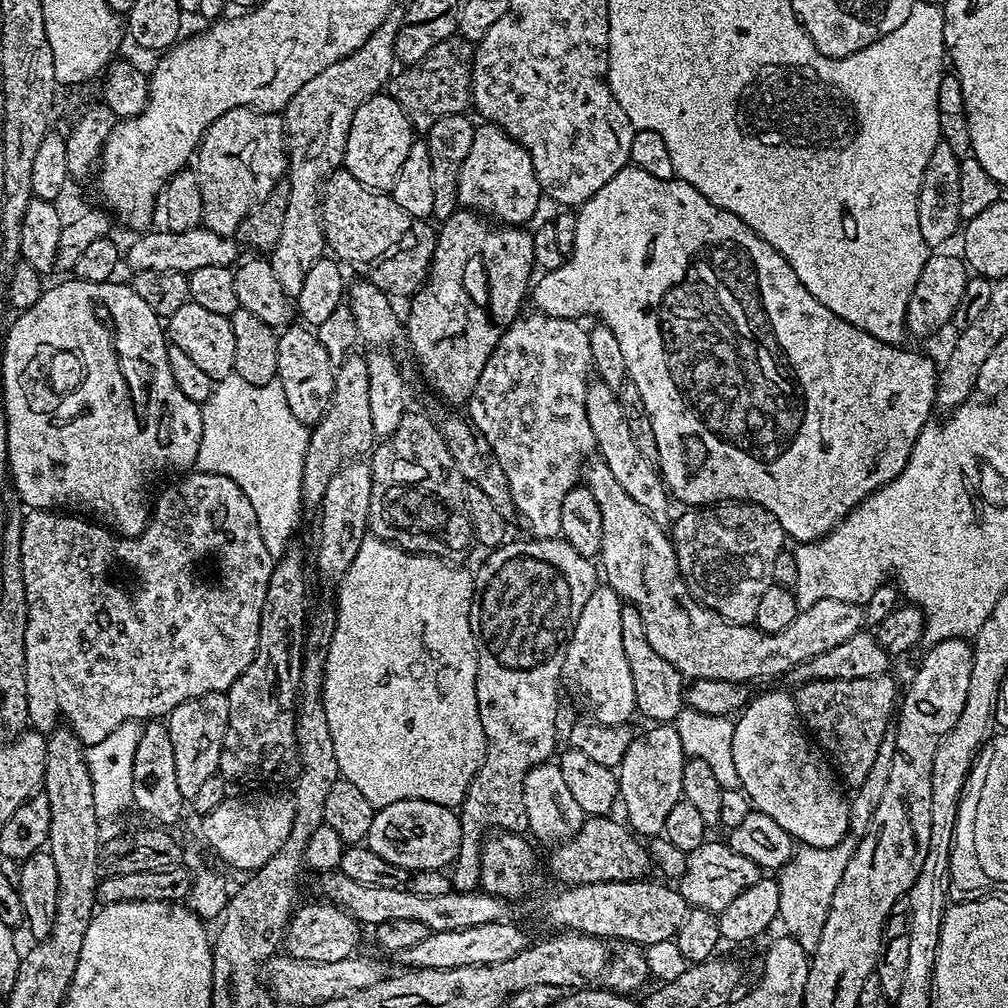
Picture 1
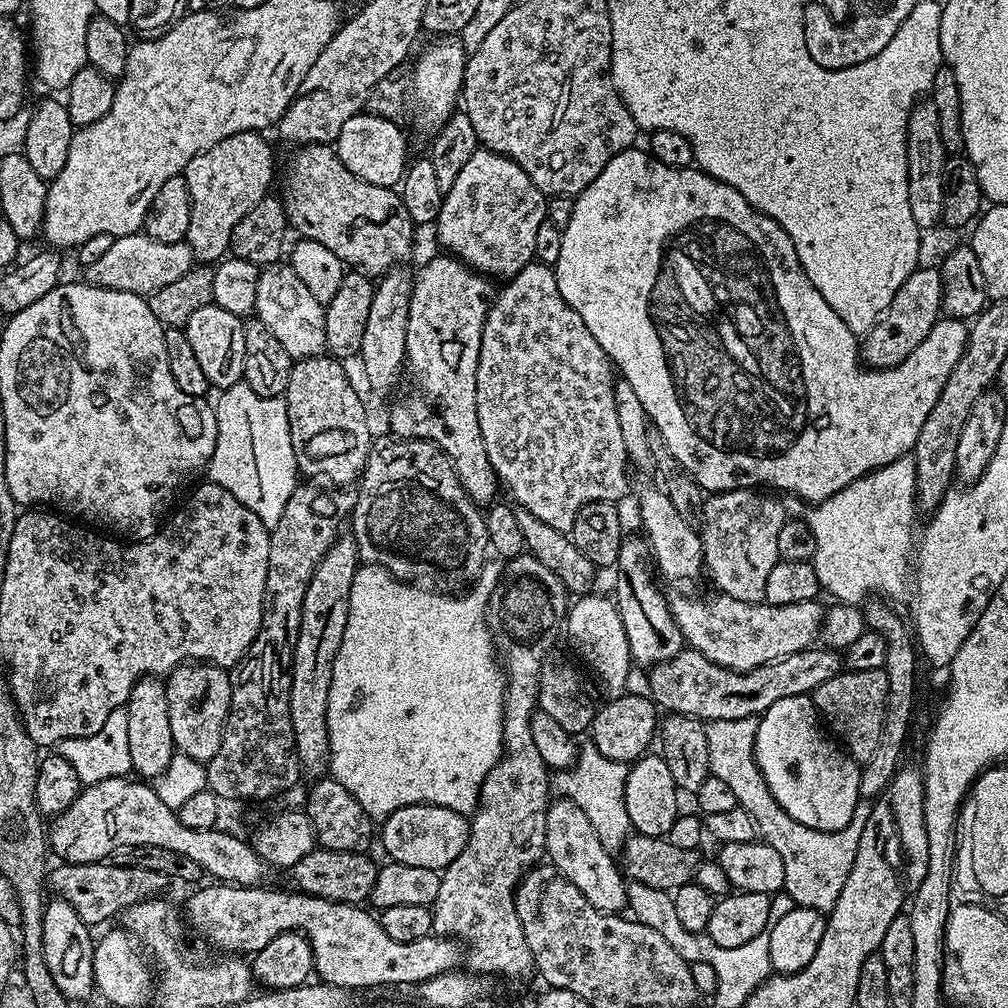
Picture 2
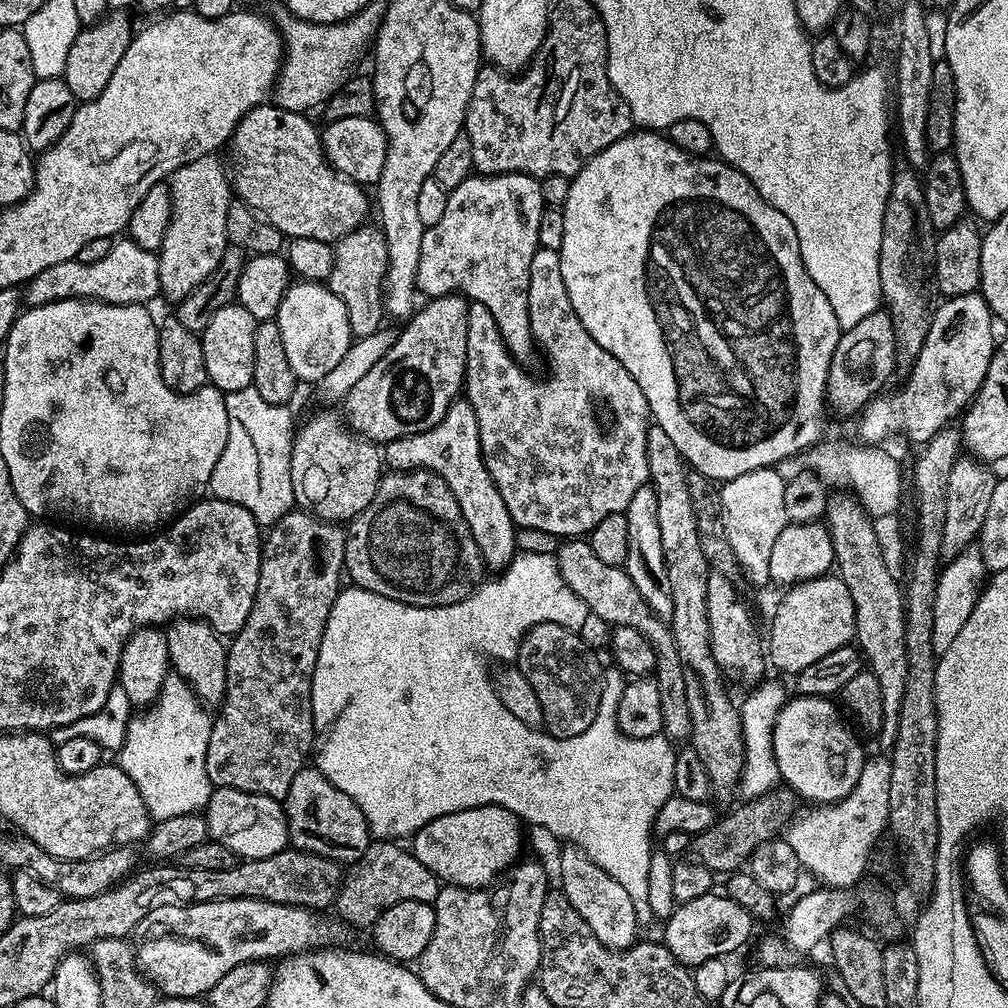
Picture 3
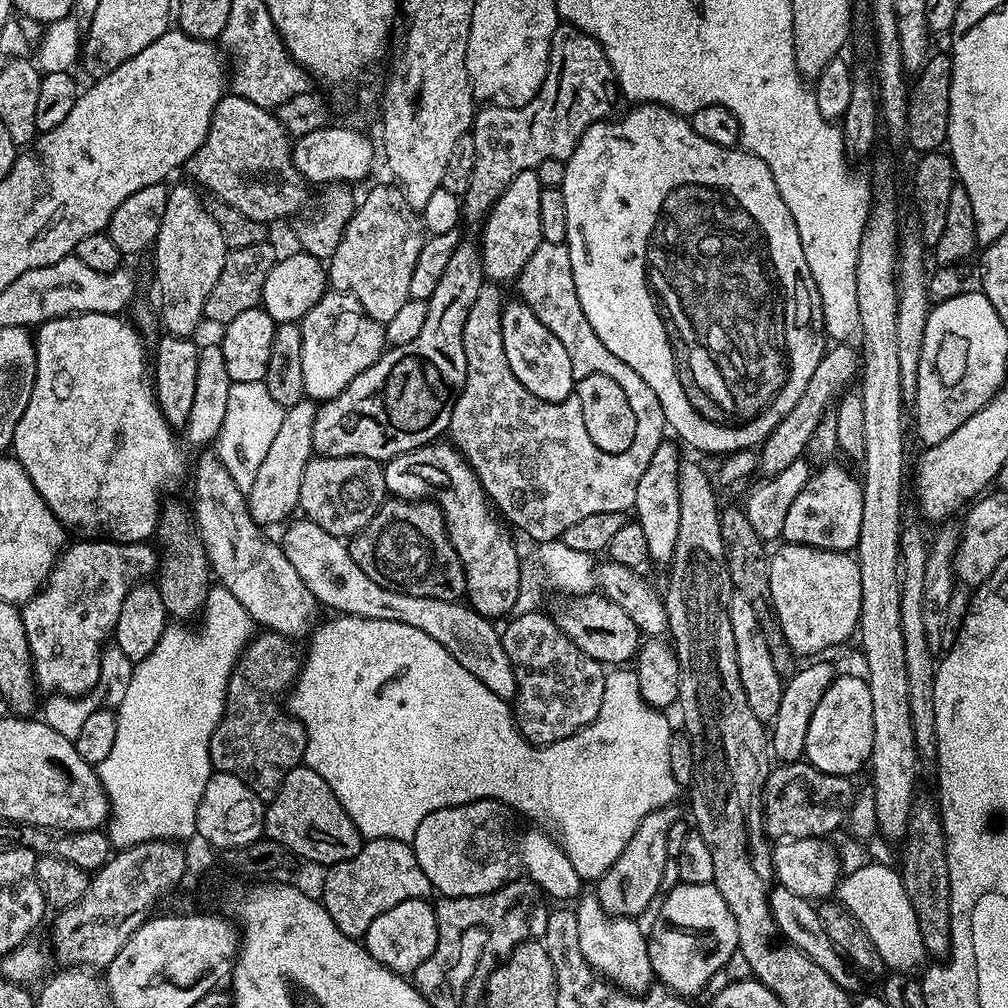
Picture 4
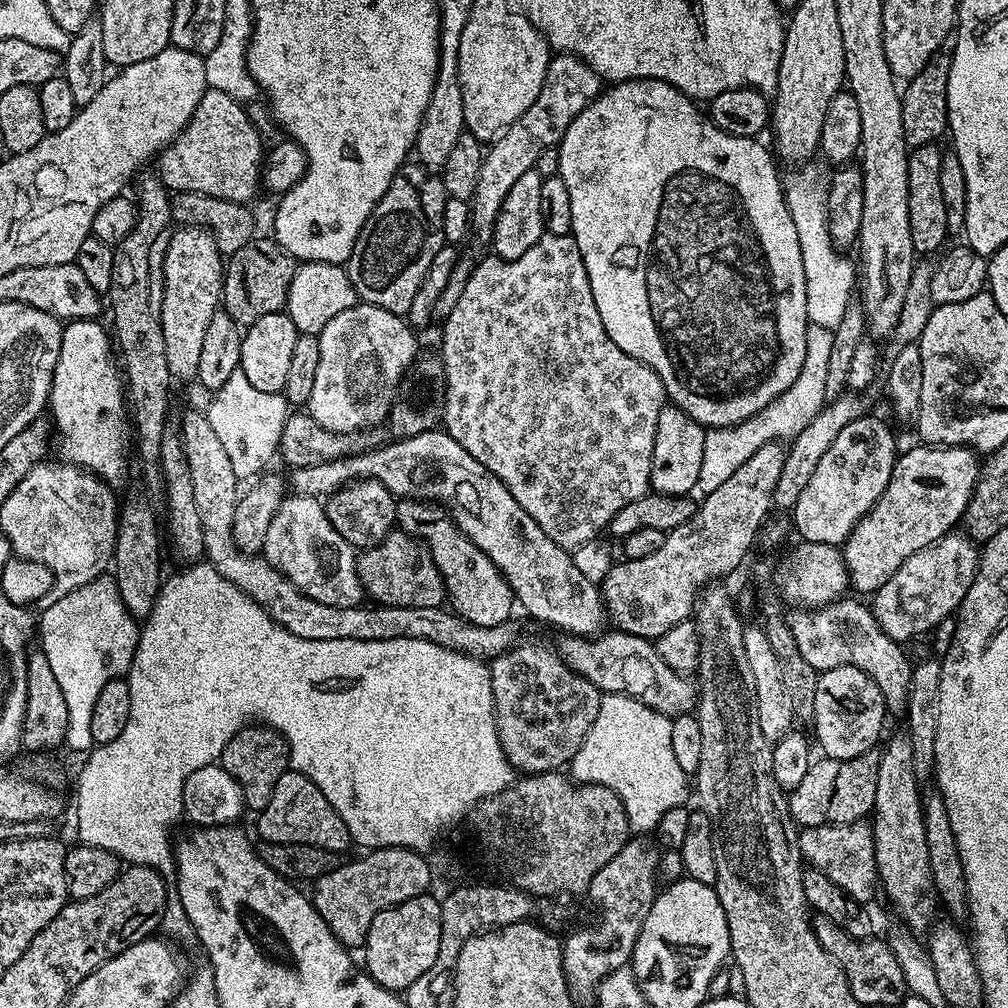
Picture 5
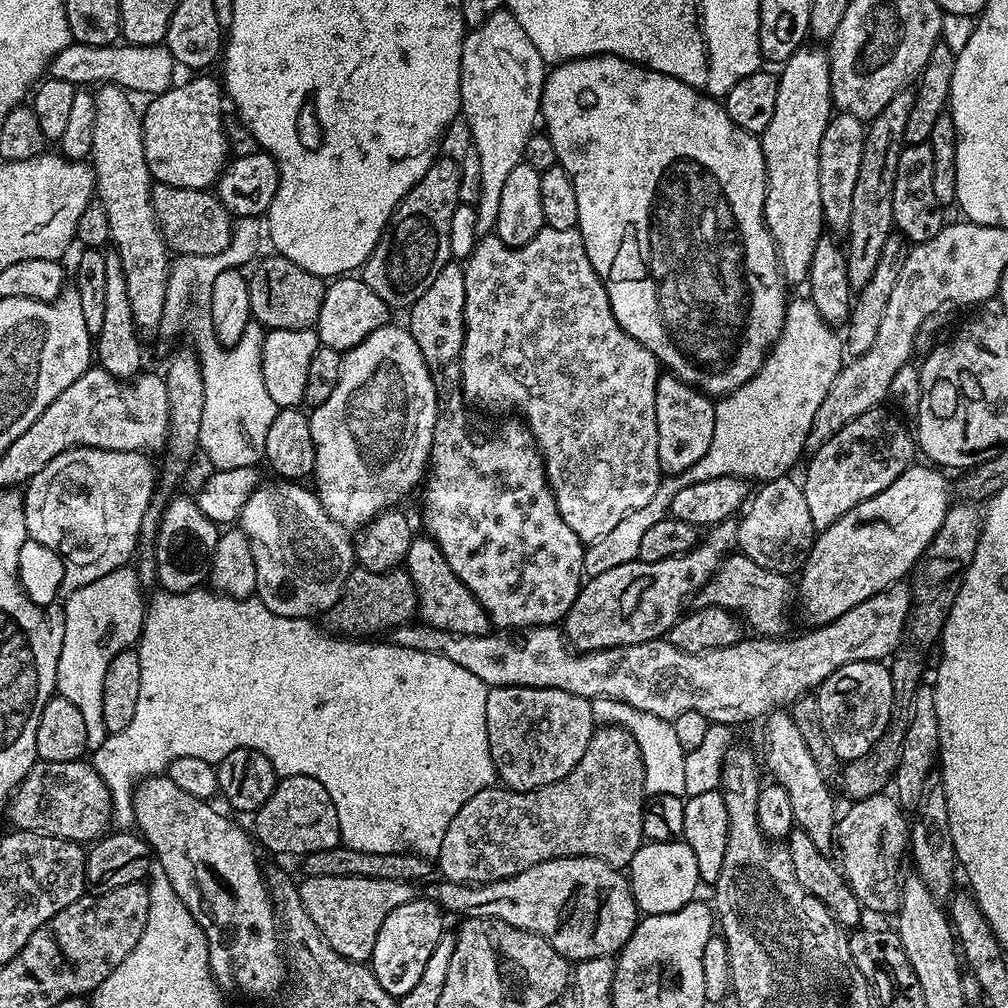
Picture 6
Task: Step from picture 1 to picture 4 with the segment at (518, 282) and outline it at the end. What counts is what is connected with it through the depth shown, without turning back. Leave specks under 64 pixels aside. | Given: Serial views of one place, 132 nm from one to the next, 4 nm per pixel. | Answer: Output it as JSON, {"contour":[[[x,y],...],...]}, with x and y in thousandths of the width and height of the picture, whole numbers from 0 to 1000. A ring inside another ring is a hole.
{"contour":[[[440,438],[420,440],[384,457],[381,460],[382,485],[393,494],[424,494],[437,503],[444,533],[462,569],[463,600],[480,612],[507,612],[513,606],[518,563],[518,555],[508,537],[509,529],[490,507],[471,466],[464,461],[464,455],[447,439],[437,439]]]}

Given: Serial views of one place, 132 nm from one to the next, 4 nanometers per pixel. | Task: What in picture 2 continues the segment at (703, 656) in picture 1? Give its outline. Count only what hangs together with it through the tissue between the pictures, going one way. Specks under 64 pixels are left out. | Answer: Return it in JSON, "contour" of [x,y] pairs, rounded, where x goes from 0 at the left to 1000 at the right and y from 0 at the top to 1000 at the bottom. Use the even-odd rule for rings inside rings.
{"contour":[[[710,589],[707,595],[668,590],[665,602],[682,642],[704,653],[704,657],[712,661],[739,667],[795,647],[797,643],[807,642],[818,617],[819,603],[813,598],[813,594],[809,594],[787,599],[745,599],[717,589]]]}

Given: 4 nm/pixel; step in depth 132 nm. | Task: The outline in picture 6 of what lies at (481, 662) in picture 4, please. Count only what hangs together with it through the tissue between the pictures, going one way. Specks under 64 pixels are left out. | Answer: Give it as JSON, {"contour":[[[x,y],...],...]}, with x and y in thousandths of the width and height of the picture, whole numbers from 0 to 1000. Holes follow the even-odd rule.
{"contour":[[[283,476],[261,479],[248,490],[236,515],[236,522],[244,530],[252,553],[254,593],[278,612],[307,614],[313,612],[312,609],[324,607],[344,582],[345,571],[353,560],[352,541],[344,525],[331,518],[313,487],[302,482]]]}

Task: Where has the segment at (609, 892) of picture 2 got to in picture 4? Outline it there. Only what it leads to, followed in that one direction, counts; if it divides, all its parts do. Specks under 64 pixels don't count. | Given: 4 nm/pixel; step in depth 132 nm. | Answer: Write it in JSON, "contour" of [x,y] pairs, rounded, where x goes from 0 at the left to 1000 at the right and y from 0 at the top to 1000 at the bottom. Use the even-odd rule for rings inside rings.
{"contour":[[[590,887],[576,888],[570,894],[569,904],[573,915],[573,938],[577,938],[577,950],[581,950],[583,957],[604,976],[619,984],[642,984],[649,974],[649,969],[640,922],[635,922],[630,912],[606,909],[599,904]]]}

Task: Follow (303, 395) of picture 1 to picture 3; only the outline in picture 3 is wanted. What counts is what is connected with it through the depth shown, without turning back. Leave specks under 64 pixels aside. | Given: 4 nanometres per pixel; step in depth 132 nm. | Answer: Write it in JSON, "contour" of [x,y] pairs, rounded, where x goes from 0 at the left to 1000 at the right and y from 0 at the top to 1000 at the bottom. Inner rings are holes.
{"contour":[[[321,407],[293,426],[290,435],[288,474],[295,505],[317,516],[349,516],[371,494],[379,471],[379,448],[374,441],[345,424],[333,407]]]}

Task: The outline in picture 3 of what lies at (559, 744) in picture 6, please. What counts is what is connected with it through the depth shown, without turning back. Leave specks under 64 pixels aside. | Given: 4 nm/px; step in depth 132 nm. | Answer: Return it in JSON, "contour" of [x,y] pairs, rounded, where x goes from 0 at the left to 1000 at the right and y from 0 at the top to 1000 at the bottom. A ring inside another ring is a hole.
{"contour":[[[531,619],[518,633],[516,644],[510,656],[521,673],[530,681],[530,688],[534,688],[534,700],[538,700],[538,722],[550,732],[569,732],[589,716],[593,708],[593,700],[597,692],[599,675],[595,671],[595,659],[591,651],[579,640],[579,635],[566,623],[559,623],[553,619]]]}

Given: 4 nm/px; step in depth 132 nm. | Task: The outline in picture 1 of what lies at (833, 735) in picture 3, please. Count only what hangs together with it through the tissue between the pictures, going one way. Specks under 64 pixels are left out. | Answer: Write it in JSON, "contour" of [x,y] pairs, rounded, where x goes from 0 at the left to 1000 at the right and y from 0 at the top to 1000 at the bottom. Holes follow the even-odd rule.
{"contour":[[[758,687],[755,690],[747,689],[742,697],[738,699],[733,709],[729,711],[728,761],[732,764],[733,781],[736,783],[738,789],[742,791],[745,801],[756,808],[764,808],[764,812],[768,812],[768,815],[772,815],[772,819],[776,819],[776,823],[780,823],[786,828],[787,834],[793,835],[795,838],[803,837],[804,839],[812,839],[813,841],[822,841],[823,839],[831,839],[831,835],[835,835],[837,830],[842,828],[842,791],[839,788],[837,790],[836,784],[838,785],[838,783],[835,781],[834,775],[831,773],[830,767],[827,765],[826,759],[823,757],[820,749],[814,745],[809,733],[800,725],[794,712],[794,705],[790,703],[789,693],[783,688],[782,690],[778,687]]]}

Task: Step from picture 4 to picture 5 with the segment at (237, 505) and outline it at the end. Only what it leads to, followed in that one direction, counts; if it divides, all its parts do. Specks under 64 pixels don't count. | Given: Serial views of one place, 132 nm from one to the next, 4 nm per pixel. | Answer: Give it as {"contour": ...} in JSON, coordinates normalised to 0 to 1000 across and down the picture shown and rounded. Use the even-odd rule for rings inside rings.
{"contour":[[[201,408],[198,409],[187,409],[183,414],[177,417],[179,423],[179,434],[183,439],[183,445],[185,446],[185,458],[188,458],[188,474],[192,477],[192,498],[196,502],[196,510],[200,510],[200,532],[202,534],[202,551],[205,559],[210,560],[215,563],[216,567],[220,569],[221,573],[224,573],[228,577],[232,577],[232,581],[236,581],[238,585],[244,589],[248,589],[248,593],[252,593],[252,597],[256,597],[262,603],[263,608],[269,611],[271,615],[275,615],[280,622],[284,625],[288,625],[288,629],[296,629],[296,633],[301,635],[311,635],[312,637],[335,637],[335,633],[351,633],[355,637],[375,637],[376,635],[382,635],[383,633],[419,633],[423,637],[431,637],[435,641],[439,643],[445,643],[451,647],[457,647],[462,651],[470,651],[473,655],[481,657],[487,657],[492,654],[493,651],[499,651],[501,647],[505,646],[513,638],[512,635],[512,623],[511,618],[505,617],[503,619],[495,619],[494,621],[470,621],[465,615],[459,615],[456,611],[453,611],[451,607],[445,605],[443,602],[438,601],[436,603],[412,603],[411,601],[383,601],[382,599],[370,598],[369,603],[363,603],[360,598],[351,601],[325,601],[320,600],[319,597],[313,596],[312,593],[306,592],[296,584],[279,568],[274,564],[261,551],[255,550],[249,552],[240,547],[240,545],[232,538],[232,506],[234,505],[234,497],[236,495],[236,487],[234,488],[234,480],[236,480],[236,473],[232,470],[232,461],[228,459],[228,453],[224,451],[224,446],[220,443],[220,438],[217,437],[216,431],[212,427],[212,423],[208,423],[205,412]]]}

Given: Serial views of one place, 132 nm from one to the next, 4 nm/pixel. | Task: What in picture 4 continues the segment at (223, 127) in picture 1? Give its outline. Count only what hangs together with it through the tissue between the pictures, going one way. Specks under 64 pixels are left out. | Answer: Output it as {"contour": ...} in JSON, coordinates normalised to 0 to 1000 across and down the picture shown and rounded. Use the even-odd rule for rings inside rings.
{"contour":[[[189,182],[171,183],[167,188],[165,212],[161,212],[161,224],[157,227],[157,236],[153,243],[155,250],[155,290],[159,293],[157,317],[164,330],[172,333],[189,334],[190,328],[203,316],[202,305],[212,282],[220,270],[221,260],[227,250],[226,241],[220,236],[216,220],[206,211],[205,205],[198,202],[199,191]]]}

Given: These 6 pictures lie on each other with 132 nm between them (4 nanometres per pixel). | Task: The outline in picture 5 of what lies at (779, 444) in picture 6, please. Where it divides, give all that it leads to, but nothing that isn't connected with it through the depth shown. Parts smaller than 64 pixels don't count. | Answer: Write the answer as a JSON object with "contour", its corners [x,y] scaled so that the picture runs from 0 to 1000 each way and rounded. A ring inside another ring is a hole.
{"contour":[[[806,321],[802,327],[802,338],[800,339],[800,359],[796,363],[796,371],[788,375],[788,379],[764,403],[752,407],[744,415],[736,420],[729,421],[723,425],[704,425],[698,430],[700,442],[696,446],[696,466],[694,467],[694,480],[700,482],[702,488],[712,486],[740,454],[752,450],[756,442],[769,440],[771,438],[785,438],[789,437],[804,419],[817,406],[820,398],[819,393],[819,371],[822,366],[822,352],[826,345],[826,326],[816,325]]]}

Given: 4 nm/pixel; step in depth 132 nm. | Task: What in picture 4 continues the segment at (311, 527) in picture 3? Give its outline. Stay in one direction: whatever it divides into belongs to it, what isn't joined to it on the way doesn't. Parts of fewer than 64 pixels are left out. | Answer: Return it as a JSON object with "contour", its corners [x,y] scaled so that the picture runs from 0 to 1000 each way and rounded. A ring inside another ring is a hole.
{"contour":[[[262,625],[251,630],[228,669],[222,710],[207,734],[207,752],[211,763],[232,768],[232,772],[240,772],[240,776],[244,776],[244,780],[248,780],[248,784],[255,786],[259,792],[269,791],[288,763],[297,761],[304,744],[304,724],[298,714],[280,699],[280,688],[293,680],[294,672],[298,669],[300,643],[294,639],[297,638],[291,632],[275,627]]]}

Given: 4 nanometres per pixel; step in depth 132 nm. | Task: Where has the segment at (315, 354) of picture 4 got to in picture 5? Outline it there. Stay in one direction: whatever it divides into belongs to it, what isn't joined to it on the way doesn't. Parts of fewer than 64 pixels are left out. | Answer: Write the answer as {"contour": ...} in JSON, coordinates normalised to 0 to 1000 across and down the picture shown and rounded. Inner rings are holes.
{"contour":[[[355,300],[339,312],[331,312],[327,319],[315,330],[315,368],[312,370],[312,388],[304,402],[304,409],[311,413],[323,427],[338,431],[354,431],[360,425],[369,425],[387,410],[381,406],[381,395],[391,395],[392,385],[396,383],[401,368],[408,366],[415,356],[413,333],[410,322],[400,313],[376,306],[370,302]]]}

